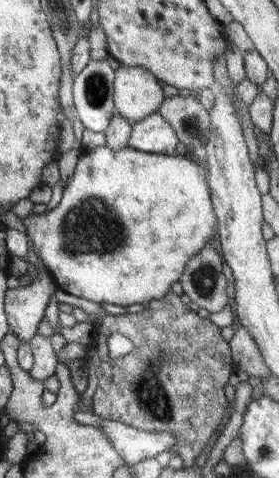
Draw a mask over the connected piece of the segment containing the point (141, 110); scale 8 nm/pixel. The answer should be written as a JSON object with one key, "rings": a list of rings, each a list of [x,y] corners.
{"rings":[[[120,65],[115,73],[116,113],[134,123],[158,111],[165,97],[159,80],[149,70]]]}

